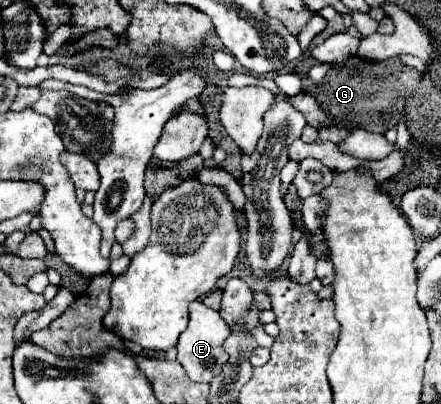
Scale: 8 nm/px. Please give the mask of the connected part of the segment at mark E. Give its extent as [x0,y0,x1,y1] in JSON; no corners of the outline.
[177,301,231,383]

